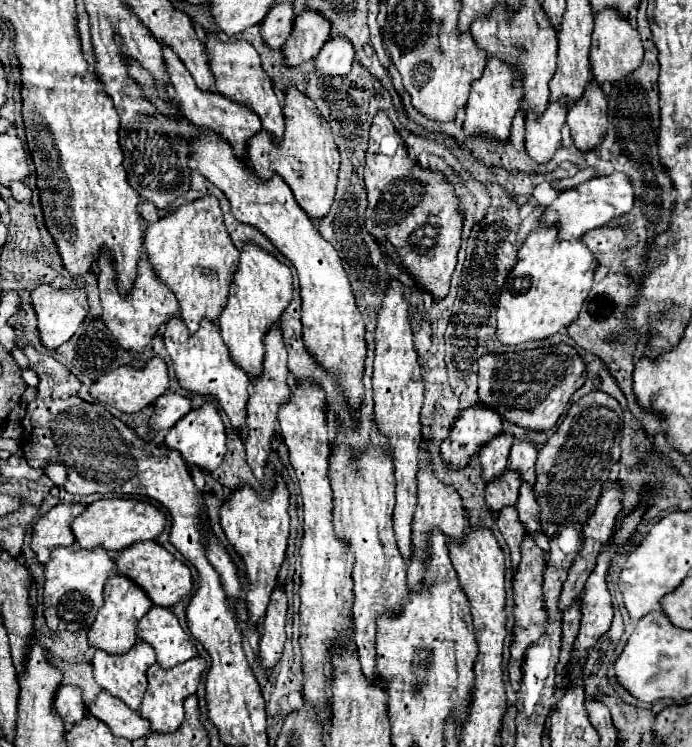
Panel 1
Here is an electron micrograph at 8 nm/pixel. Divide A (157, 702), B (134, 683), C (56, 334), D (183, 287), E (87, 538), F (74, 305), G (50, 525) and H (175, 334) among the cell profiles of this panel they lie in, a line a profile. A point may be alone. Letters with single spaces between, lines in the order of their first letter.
A
B
C F
D
E
G
H

